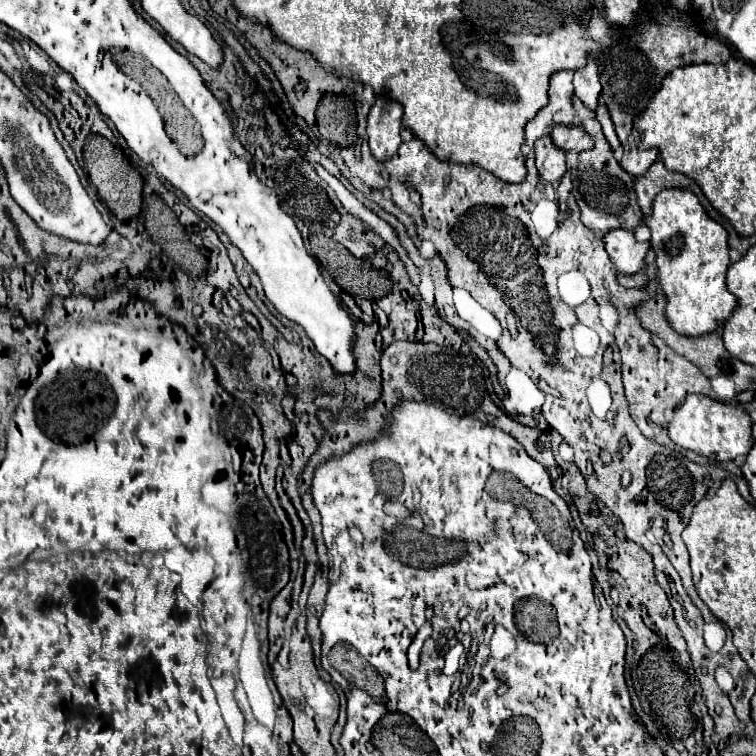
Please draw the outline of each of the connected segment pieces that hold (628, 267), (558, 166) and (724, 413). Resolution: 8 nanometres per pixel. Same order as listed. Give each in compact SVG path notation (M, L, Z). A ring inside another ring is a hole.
M611 230L603 236L607 254L621 274L637 274L645 268L645 256L649 252L647 242L637 242L629 230Z
M549 134L541 136L535 142L535 162L537 162L539 174L547 182L561 180L565 174L565 150L557 148Z
M687 396L685 402L673 412L671 424L669 424L669 436L675 444L681 448L699 452L713 460L735 460L737 456L745 456L753 446L751 436L751 416L739 408L735 402L717 402L707 396Z

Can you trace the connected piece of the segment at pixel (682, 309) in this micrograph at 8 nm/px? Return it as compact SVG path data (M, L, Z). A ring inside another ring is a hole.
M665 188L665 192L657 194L647 226L651 228L651 248L657 256L655 264L661 276L663 292L667 296L667 318L673 330L685 336L703 336L713 330L719 330L725 324L725 320L731 316L733 308L737 306L737 298L729 292L725 284L725 272L731 264L727 230L719 222L709 218L699 198L687 188Z

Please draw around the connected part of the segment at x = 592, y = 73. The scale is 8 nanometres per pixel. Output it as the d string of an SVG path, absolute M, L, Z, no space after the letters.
M587 56L585 68L579 68L575 72L573 86L575 86L575 96L585 104L585 108L595 112L597 98L599 98L599 92L601 92L601 84L599 84L597 62L591 56Z

